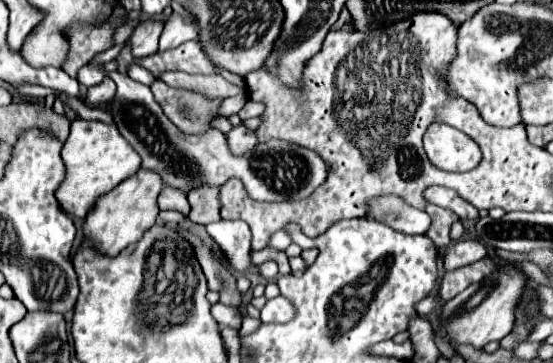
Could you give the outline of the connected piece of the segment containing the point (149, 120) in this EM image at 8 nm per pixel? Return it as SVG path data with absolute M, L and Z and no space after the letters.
M112 71L108 77L118 85L116 97L108 105L118 131L142 157L142 167L156 171L162 181L174 189L188 193L192 187L222 185L230 177L238 177L248 195L258 201L298 201L320 187L328 175L326 163L314 151L278 139L256 145L250 153L246 153L246 157L234 157L230 149L226 149L224 133L218 129L208 129L200 135L186 135L162 113L150 87L116 71Z

